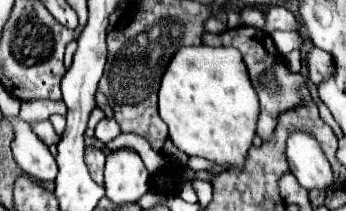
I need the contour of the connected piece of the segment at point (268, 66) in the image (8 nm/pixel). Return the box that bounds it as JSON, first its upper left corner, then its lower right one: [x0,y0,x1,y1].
[201,27,305,141]

